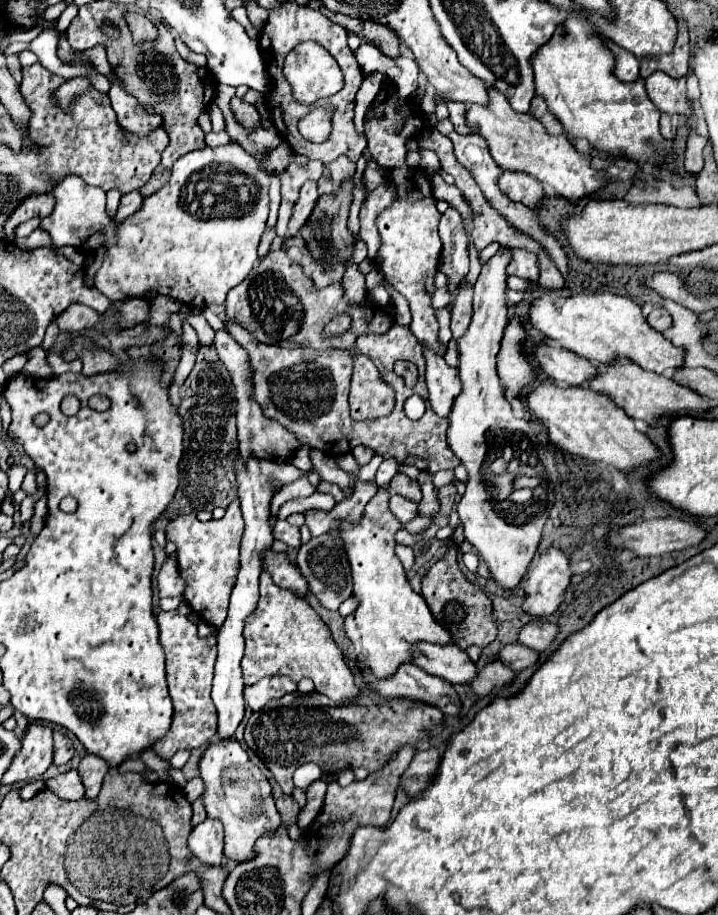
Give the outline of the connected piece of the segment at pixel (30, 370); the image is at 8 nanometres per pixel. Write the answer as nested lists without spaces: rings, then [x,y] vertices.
[[[43,348],[29,350],[29,356],[31,358],[24,365],[22,369],[23,374],[31,376],[31,378],[41,378],[41,380],[49,380],[49,378],[55,376],[53,370],[47,364],[47,354],[45,354]]]

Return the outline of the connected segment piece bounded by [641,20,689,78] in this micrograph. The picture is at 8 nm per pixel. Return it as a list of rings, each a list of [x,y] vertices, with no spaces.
[[[677,20],[677,24],[679,28],[677,28],[673,52],[645,60],[645,62],[641,60],[641,78],[647,78],[657,70],[665,72],[671,78],[681,78],[689,72],[689,32],[683,20]]]

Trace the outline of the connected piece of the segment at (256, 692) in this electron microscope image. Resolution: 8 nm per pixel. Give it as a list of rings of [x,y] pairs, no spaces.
[[[275,676],[275,678],[261,678],[257,684],[245,688],[245,702],[251,710],[261,710],[269,700],[291,694],[297,690],[297,682],[293,682],[287,676]]]

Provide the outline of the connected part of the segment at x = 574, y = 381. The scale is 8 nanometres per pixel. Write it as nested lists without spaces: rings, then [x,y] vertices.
[[[539,346],[535,358],[543,372],[547,372],[553,380],[561,380],[569,386],[583,386],[587,380],[599,374],[599,368],[593,362],[561,348]]]

